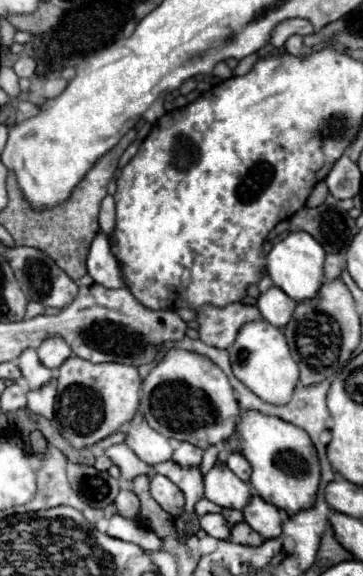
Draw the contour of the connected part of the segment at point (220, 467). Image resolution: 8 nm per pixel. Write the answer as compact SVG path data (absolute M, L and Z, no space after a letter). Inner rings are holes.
M217 462L203 478L203 482L205 482L205 498L221 508L243 510L247 502L251 502L253 496L251 486L239 480L225 464Z

